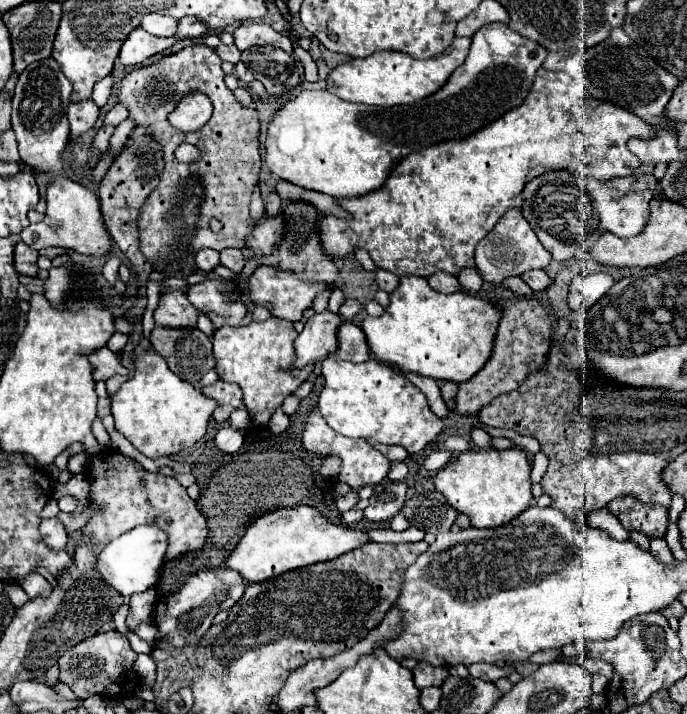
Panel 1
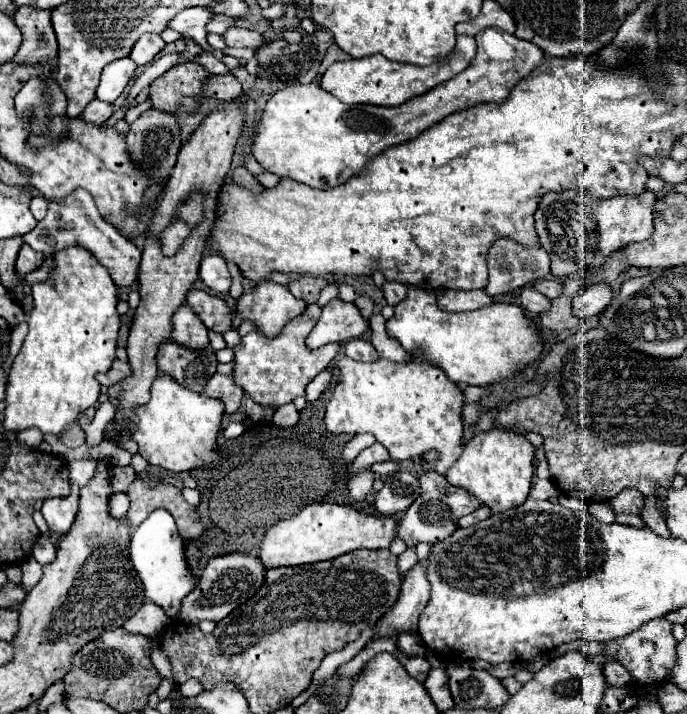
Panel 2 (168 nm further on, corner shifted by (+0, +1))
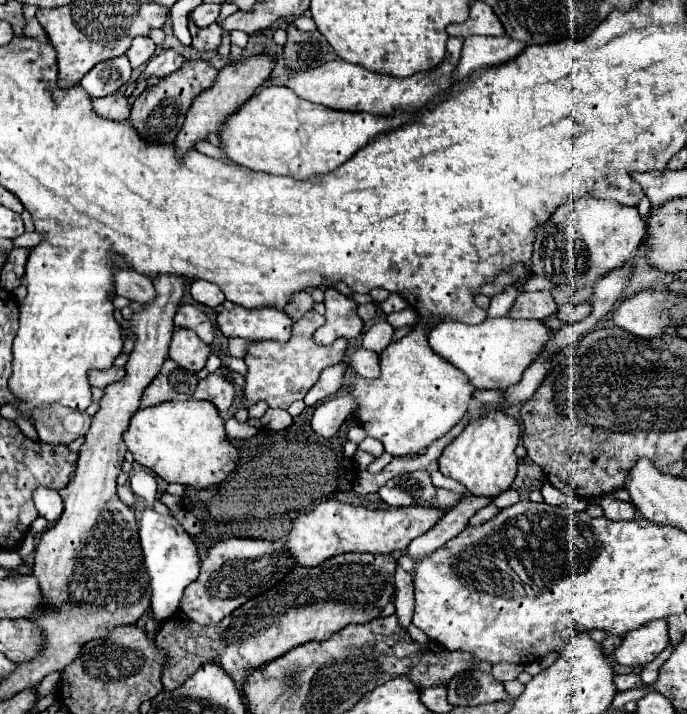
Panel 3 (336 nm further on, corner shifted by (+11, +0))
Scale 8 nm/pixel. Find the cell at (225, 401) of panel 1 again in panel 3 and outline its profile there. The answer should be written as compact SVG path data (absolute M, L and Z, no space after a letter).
M213 372L213 374L205 376L203 380L199 380L197 390L193 392L193 398L197 398L197 400L209 400L209 402L213 402L217 406L219 412L227 412L229 406L233 404L235 388L221 374Z

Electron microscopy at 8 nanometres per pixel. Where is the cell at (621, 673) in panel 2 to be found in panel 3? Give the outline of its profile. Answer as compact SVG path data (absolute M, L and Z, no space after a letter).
M615 674L615 686L619 692L625 692L629 688L643 686L643 682L639 680L639 674Z

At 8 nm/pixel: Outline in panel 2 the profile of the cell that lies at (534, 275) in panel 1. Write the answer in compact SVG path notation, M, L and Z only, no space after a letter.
M542 279L534 285L534 289L538 289L548 299L556 299L562 295L562 283L558 279Z

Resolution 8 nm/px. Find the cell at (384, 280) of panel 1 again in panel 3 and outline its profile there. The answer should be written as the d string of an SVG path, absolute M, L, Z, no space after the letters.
M389 294L389 298L387 300L383 300L381 304L381 310L385 312L385 314L391 314L391 312L397 312L397 310L405 310L409 304L407 304L407 300L403 300L403 296L401 294Z

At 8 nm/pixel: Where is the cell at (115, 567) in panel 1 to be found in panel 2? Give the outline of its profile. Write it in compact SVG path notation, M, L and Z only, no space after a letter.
M166 509L152 511L148 519L138 525L138 529L134 531L130 539L130 559L144 583L146 599L160 605L170 619L178 617L184 595L196 589L196 579L190 573L190 567L186 561L184 539L182 535L178 535L174 517Z

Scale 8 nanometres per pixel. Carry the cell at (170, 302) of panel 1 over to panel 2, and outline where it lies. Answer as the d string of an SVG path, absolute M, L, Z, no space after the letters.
M182 305L180 311L172 317L174 329L172 329L172 341L180 343L182 347L188 347L190 351L206 349L208 347L208 329L202 325L198 315L190 311L188 305Z

